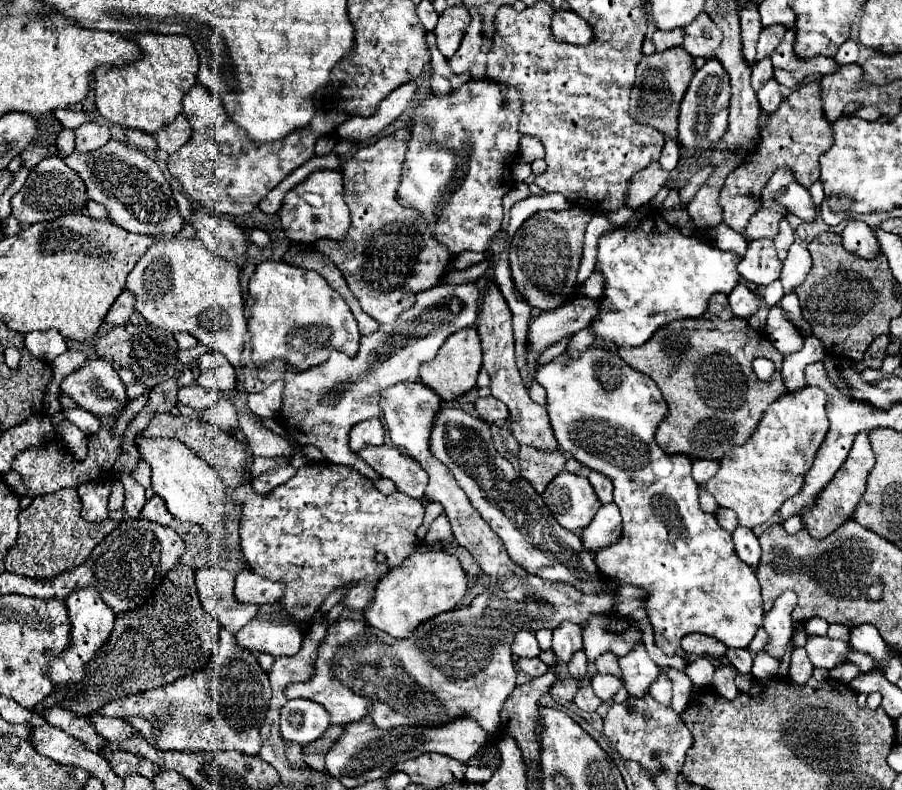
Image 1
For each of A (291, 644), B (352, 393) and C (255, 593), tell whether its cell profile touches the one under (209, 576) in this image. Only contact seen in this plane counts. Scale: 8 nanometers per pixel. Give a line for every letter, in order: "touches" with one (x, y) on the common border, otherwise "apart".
A: touches (241, 628)
B: apart
C: touches (237, 600)

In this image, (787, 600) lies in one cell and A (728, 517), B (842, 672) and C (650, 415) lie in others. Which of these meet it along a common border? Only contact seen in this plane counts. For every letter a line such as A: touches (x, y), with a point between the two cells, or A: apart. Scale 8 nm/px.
A: apart
B: apart
C: touches (763, 619)

